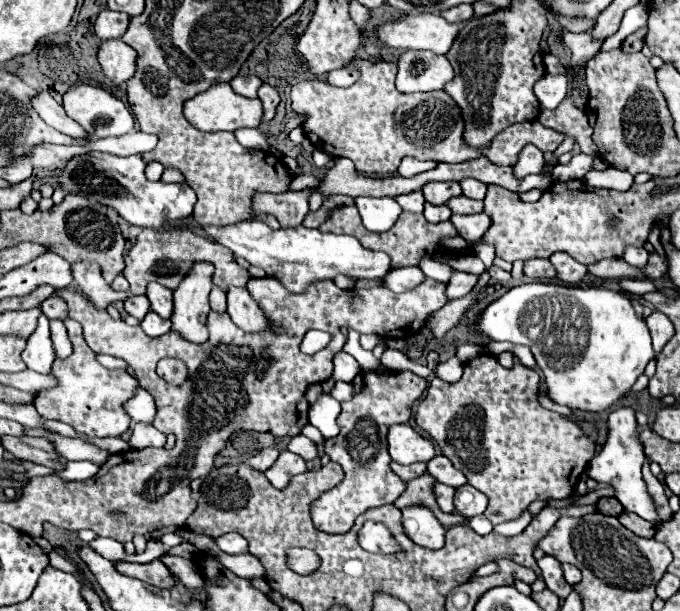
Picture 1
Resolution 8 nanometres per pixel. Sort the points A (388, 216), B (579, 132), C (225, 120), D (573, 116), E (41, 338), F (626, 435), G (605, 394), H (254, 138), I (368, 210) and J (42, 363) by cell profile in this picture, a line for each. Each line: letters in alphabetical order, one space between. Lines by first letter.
A I
B D
C
E J
F
G
H

